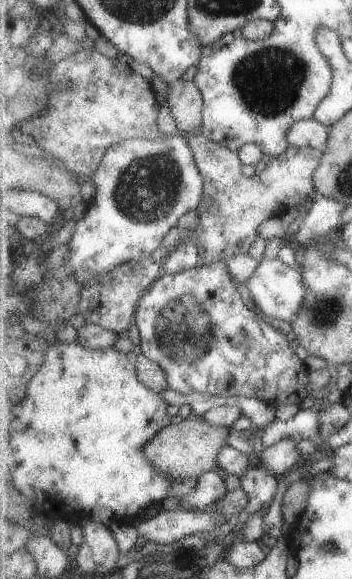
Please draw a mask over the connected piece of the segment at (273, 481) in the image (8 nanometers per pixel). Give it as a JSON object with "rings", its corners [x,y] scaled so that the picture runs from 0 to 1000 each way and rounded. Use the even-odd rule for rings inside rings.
{"rings":[[[733,805],[699,813],[682,827],[682,841],[705,855],[705,869],[673,895],[693,905],[724,883],[761,877],[793,845],[793,824]]]}

